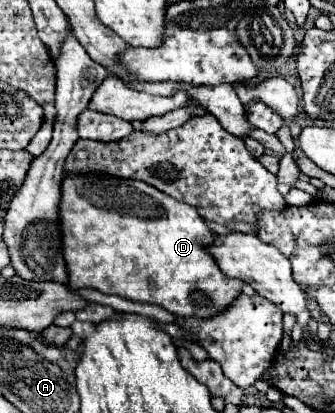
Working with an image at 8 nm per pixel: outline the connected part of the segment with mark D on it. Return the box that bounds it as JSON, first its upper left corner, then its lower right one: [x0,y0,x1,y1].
[61,175,245,319]

